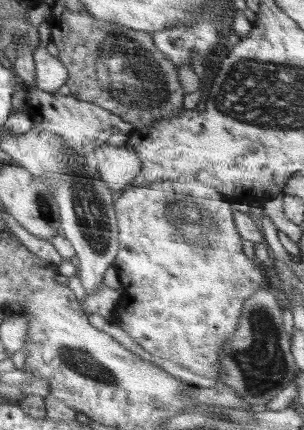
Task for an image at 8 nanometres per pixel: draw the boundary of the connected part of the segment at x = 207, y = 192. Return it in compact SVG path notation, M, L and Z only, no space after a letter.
M198 180L190 182L182 181L162 181L160 183L148 183L147 186L131 187L129 186L120 192L115 200L114 209L117 218L117 226L119 229L118 243L119 250L115 256L113 266L115 267L118 280L121 282L123 289L122 304L118 312L112 320L112 323L117 324L128 332L130 336L138 343L146 352L167 358L176 364L183 366L194 374L200 376L212 377L218 380L223 375L221 366L217 363L219 354L221 353L222 345L233 336L236 330L238 320L242 316L242 306L248 297L251 297L254 292L259 291L260 287L264 287L267 281L264 266L259 264L255 258L246 257L243 252L242 238L236 231L236 226L233 223L234 210L231 208L231 201L224 198L214 188L208 187Z

